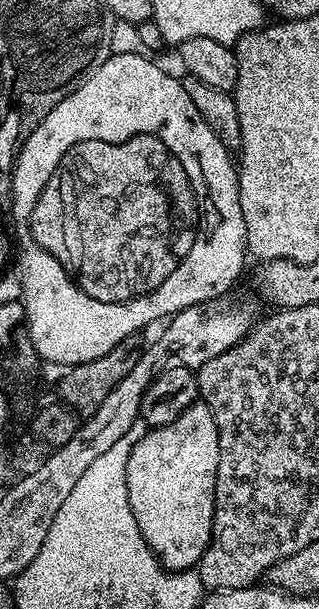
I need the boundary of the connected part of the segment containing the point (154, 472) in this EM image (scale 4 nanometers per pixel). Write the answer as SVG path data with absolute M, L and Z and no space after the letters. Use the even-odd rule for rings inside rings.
M202 403L190 405L184 413L177 415L177 419L173 419L173 423L148 428L147 434L133 447L133 451L129 455L129 463L125 467L125 487L129 491L129 507L133 507L133 524L139 528L145 543L153 550L155 557L161 562L163 568L172 571L195 569L199 560L202 559L203 553L209 547L211 528L215 518L215 480L217 479L218 462L219 432L217 431L217 423L213 423L213 411L209 411L209 407Z

